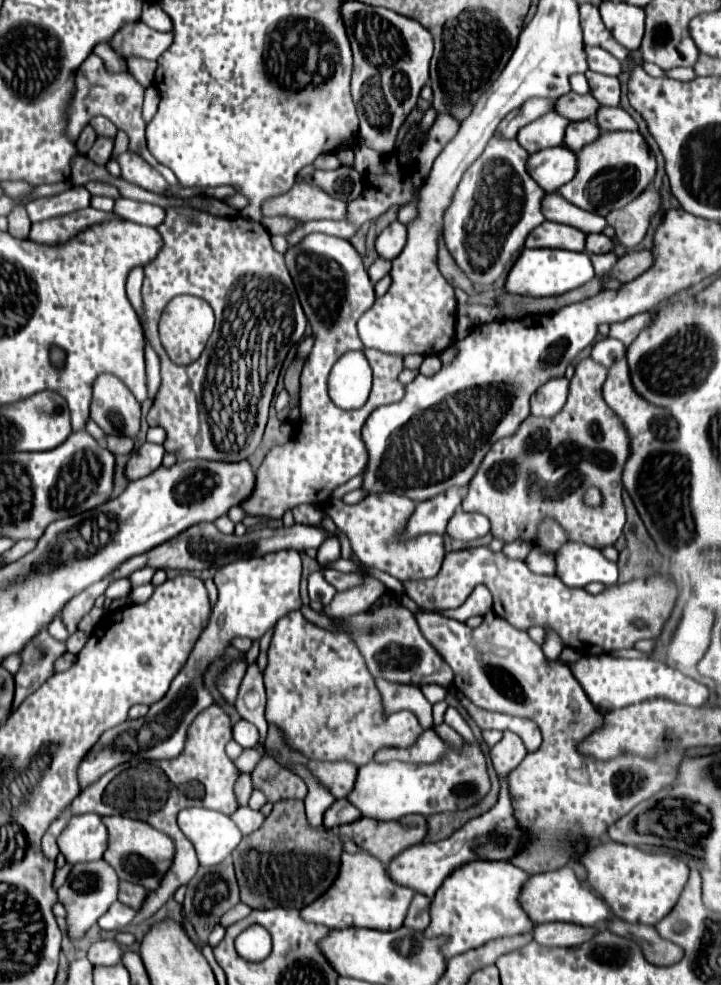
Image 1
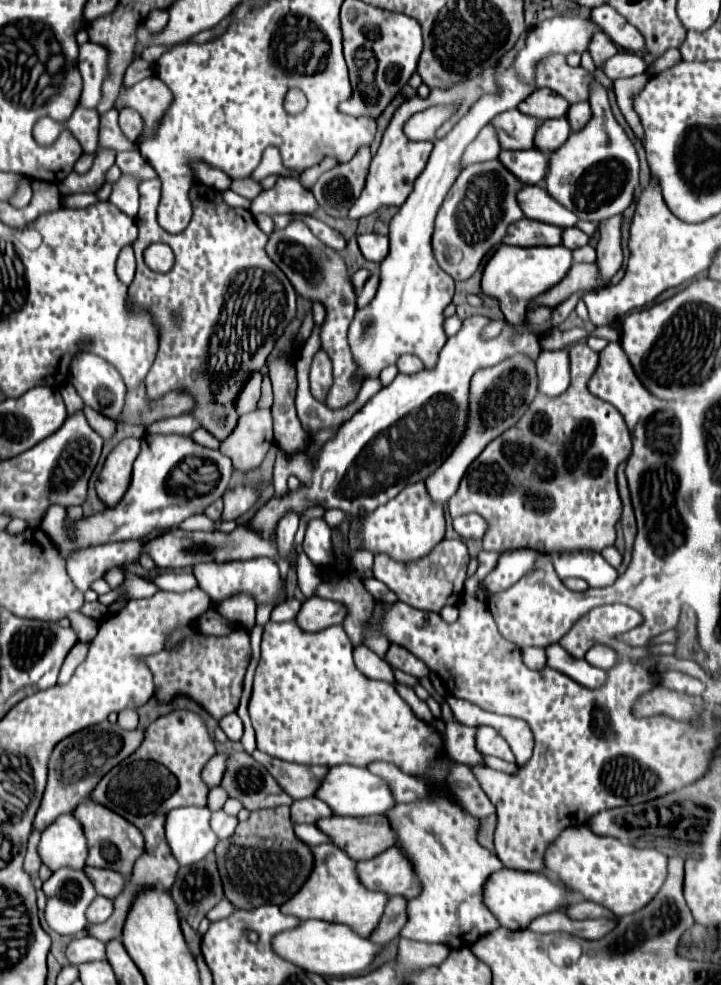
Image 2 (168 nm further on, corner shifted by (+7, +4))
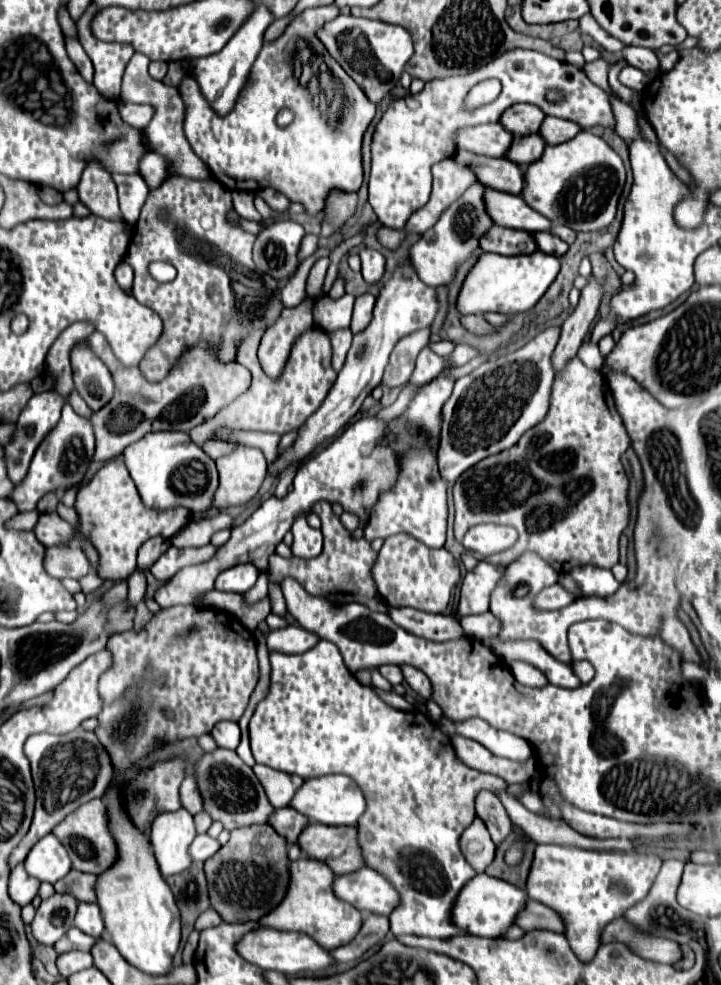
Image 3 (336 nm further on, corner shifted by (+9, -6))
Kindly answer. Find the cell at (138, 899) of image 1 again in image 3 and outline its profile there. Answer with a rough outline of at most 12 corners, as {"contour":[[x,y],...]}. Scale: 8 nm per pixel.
{"contour":[[72,870],[54,884],[80,902],[96,902],[94,874]]}

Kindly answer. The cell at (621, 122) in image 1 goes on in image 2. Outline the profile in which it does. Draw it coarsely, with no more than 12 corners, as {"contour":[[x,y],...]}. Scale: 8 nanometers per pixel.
{"contour":[[588,102],[568,108],[568,122],[574,132],[582,130],[590,120]]}

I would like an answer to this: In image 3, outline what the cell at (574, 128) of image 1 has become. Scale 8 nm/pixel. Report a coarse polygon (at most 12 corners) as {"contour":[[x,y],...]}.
{"contour":[[542,134],[518,136],[510,160],[530,166],[548,142]]}

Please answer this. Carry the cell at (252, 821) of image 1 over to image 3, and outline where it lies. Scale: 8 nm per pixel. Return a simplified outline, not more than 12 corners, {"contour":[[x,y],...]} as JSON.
{"contour":[[198,834],[190,846],[194,860],[208,860],[220,850],[220,842]]}

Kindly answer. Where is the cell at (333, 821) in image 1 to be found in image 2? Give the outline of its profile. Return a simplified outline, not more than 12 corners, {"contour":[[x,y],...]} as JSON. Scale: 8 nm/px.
{"contour":[[318,798],[294,800],[294,824],[316,824],[332,810]]}

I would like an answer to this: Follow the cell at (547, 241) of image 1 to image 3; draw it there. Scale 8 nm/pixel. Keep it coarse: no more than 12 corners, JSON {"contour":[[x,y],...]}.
{"contour":[[494,226],[482,250],[502,256],[538,252],[530,232]]}

